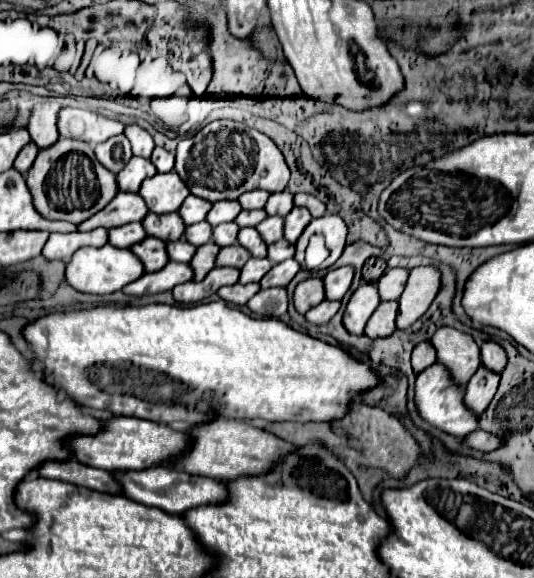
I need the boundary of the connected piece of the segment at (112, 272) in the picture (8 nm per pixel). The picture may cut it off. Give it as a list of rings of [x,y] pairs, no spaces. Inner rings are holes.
[[[105,244],[103,248],[79,248],[71,262],[67,264],[67,284],[73,286],[79,292],[87,294],[113,294],[121,290],[125,284],[137,280],[143,276],[145,268],[143,262],[131,252],[131,250],[119,250],[111,244]]]

